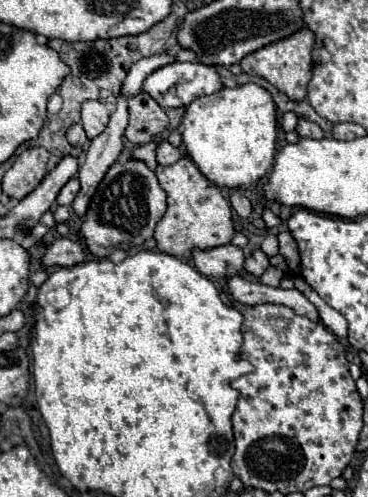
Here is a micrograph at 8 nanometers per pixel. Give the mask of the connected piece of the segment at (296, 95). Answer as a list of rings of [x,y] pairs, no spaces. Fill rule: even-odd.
[[[301,29],[295,35],[287,37],[285,41],[277,41],[247,55],[245,59],[241,59],[241,67],[249,75],[267,79],[271,85],[283,91],[291,101],[303,101],[307,97],[307,83],[313,77],[313,59],[311,59],[313,45],[315,45],[315,35],[309,29]]]

